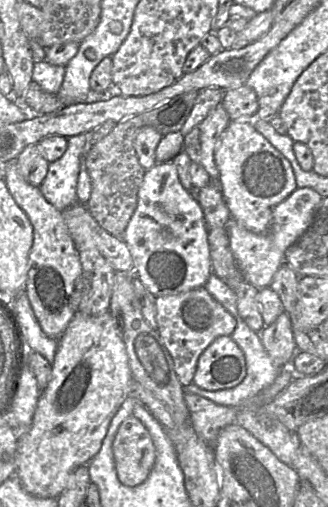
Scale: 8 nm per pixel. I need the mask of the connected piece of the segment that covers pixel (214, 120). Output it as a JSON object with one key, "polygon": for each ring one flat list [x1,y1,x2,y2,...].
{"polygon":[[220,103,184,138,183,151,193,162,205,168,212,182,218,183,215,151,229,123,229,116]]}

